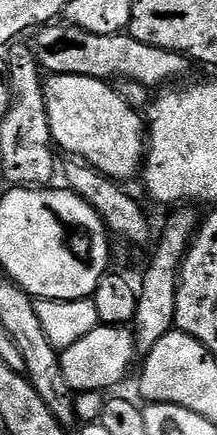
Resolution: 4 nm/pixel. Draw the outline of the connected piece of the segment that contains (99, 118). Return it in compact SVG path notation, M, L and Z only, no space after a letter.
M54 74L44 82L44 99L53 143L72 154L68 156L87 162L118 183L141 173L146 157L146 122L118 96L115 85L103 78Z

